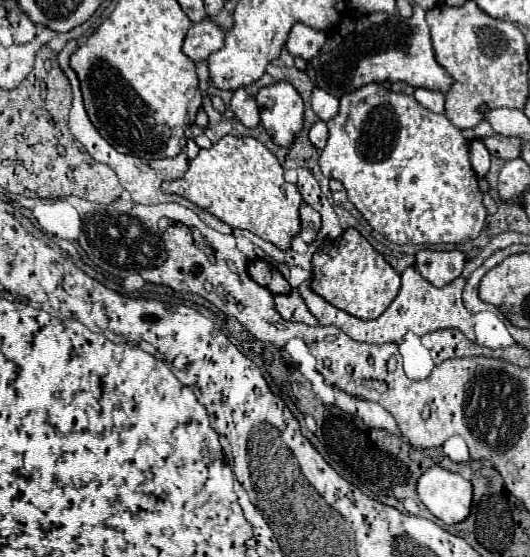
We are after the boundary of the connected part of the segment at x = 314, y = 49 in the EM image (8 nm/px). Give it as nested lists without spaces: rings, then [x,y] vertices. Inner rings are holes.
[[[296,22],[288,34],[286,48],[292,56],[302,56],[306,62],[318,56],[320,48],[326,42],[326,34],[320,30],[314,30],[302,22]]]

